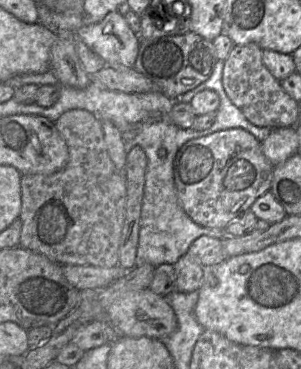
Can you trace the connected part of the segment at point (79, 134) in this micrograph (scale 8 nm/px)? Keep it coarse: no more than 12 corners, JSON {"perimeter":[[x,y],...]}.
{"perimeter":[[84,109],[69,153],[21,175],[19,247],[60,265],[119,262],[125,171]]}

